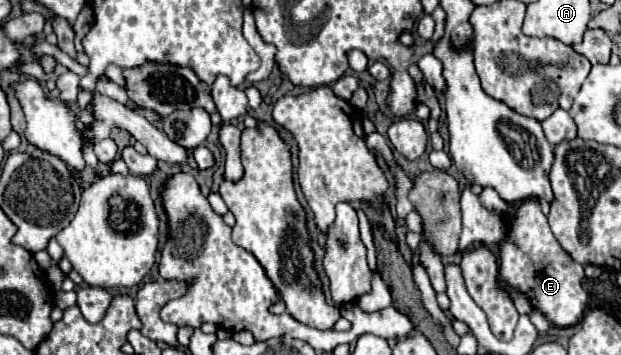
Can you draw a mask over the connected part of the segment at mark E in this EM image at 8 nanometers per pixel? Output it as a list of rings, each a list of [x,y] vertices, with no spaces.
[[[526,199],[516,207],[508,233],[498,243],[498,263],[498,279],[502,285],[528,295],[532,307],[552,325],[572,327],[582,319],[588,305],[588,293],[582,287],[584,267],[572,261],[572,257],[558,245],[536,199]]]

